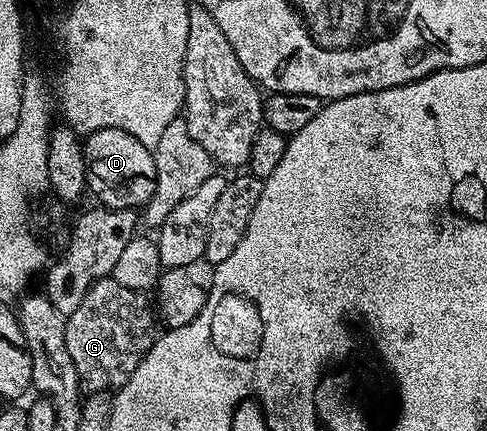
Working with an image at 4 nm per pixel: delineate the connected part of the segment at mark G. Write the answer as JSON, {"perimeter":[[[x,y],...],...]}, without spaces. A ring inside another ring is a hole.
{"perimeter":[[[114,277],[95,281],[75,312],[68,314],[66,323],[66,347],[77,368],[80,386],[88,392],[115,391],[128,381],[129,375],[139,366],[141,359],[151,349],[157,336],[157,315],[154,306],[142,290],[124,287]]]}

